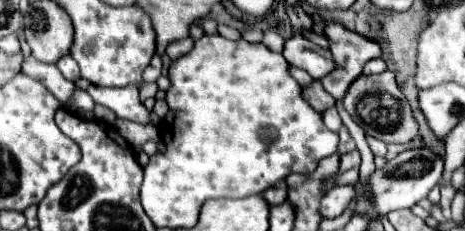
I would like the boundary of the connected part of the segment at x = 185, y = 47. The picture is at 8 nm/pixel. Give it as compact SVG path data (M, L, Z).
M187 37L187 39L181 39L181 41L169 43L167 49L165 49L165 53L167 53L171 59L179 59L179 57L183 57L185 53L189 53L191 47L193 47L193 39Z

